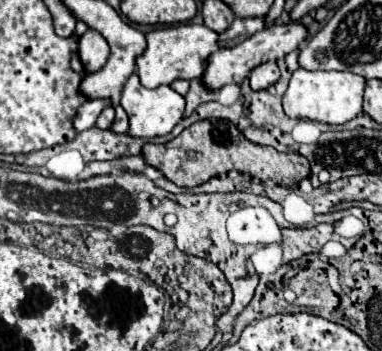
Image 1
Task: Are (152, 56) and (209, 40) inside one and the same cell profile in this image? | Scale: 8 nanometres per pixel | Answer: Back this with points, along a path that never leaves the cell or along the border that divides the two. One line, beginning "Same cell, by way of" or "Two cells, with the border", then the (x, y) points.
Same cell, by way of (180, 48)

